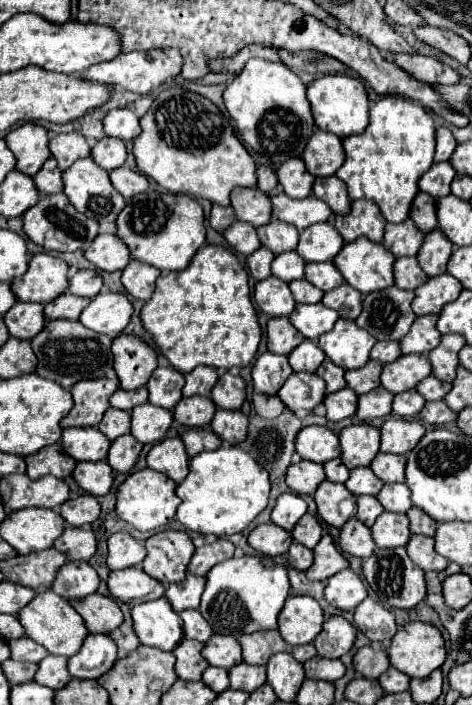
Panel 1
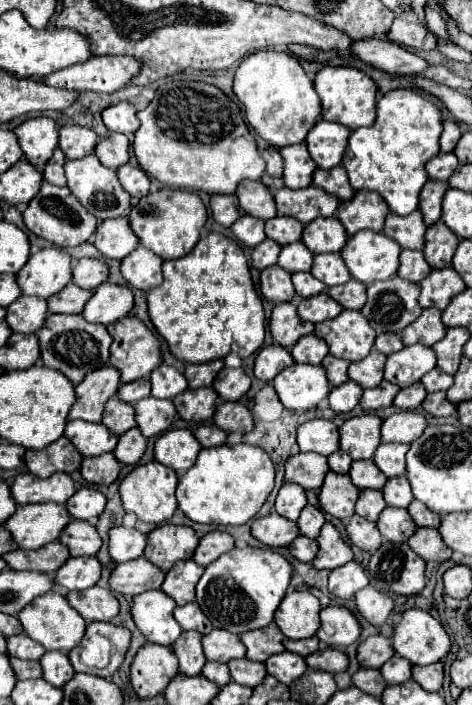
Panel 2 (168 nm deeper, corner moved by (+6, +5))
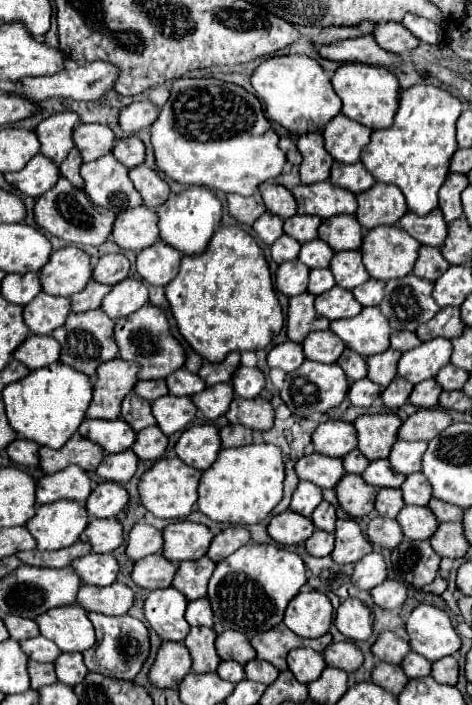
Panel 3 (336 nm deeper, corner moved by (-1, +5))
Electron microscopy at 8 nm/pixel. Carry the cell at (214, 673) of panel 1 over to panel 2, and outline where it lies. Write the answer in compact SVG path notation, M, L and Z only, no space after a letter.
M206 662L202 674L204 674L208 680L216 682L218 686L224 686L224 684L228 684L228 682L232 680L232 678L230 678L230 672L228 672L228 666L226 666L226 664L220 664L220 662Z

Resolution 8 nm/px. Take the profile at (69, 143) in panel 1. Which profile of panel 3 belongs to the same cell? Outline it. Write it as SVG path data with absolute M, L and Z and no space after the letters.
M79 124L73 130L73 142L79 148L83 162L91 162L113 148L115 136L105 124Z

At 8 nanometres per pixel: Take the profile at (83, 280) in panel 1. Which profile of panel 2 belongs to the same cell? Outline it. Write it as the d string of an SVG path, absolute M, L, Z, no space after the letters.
M82 258L74 268L74 284L80 288L94 290L110 276L108 264L100 258Z

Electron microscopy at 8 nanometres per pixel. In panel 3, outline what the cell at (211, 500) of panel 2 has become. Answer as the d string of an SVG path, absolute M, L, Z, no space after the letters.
M273 444L223 448L211 468L201 474L197 508L215 522L257 524L279 504L283 496L283 476L283 454Z

